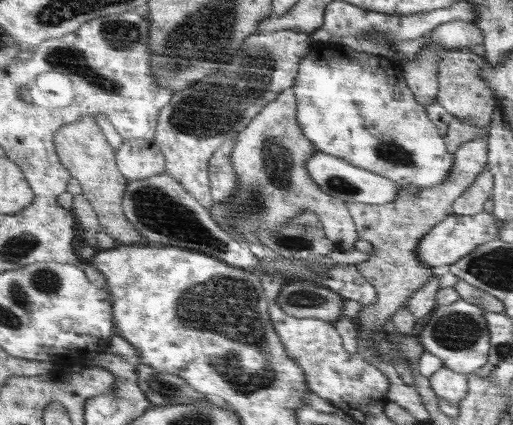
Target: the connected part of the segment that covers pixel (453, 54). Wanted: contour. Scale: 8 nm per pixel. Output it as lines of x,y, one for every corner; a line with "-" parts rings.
468,49
440,52
440,55
442,58
438,64
437,79
440,89
436,93
437,102
456,118
486,128
493,121
493,112
497,105
496,98
480,75
480,68
484,68
487,63
486,58

